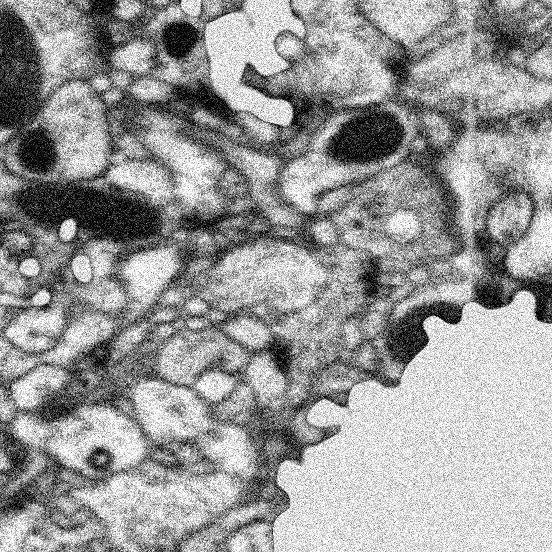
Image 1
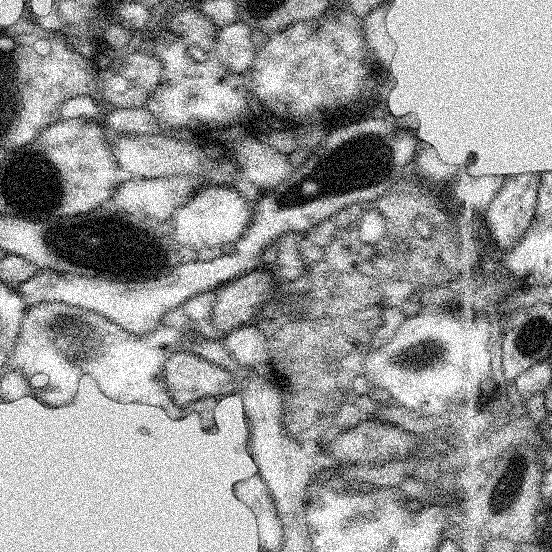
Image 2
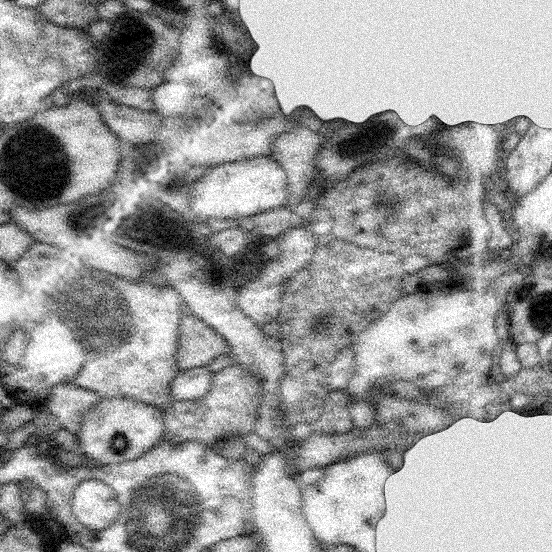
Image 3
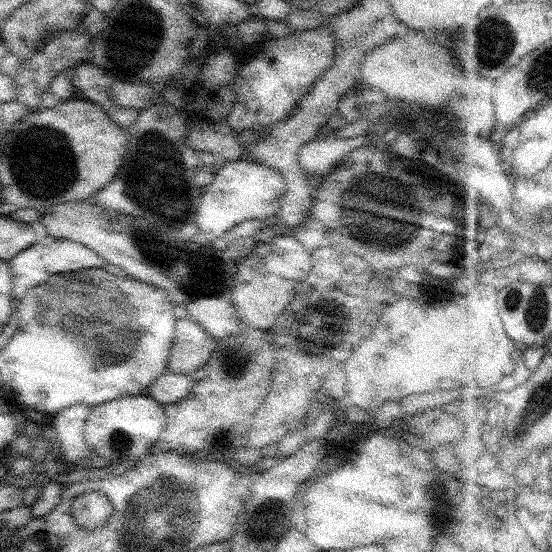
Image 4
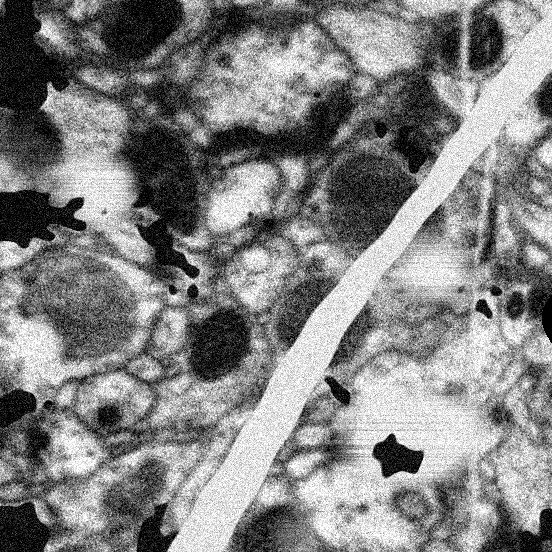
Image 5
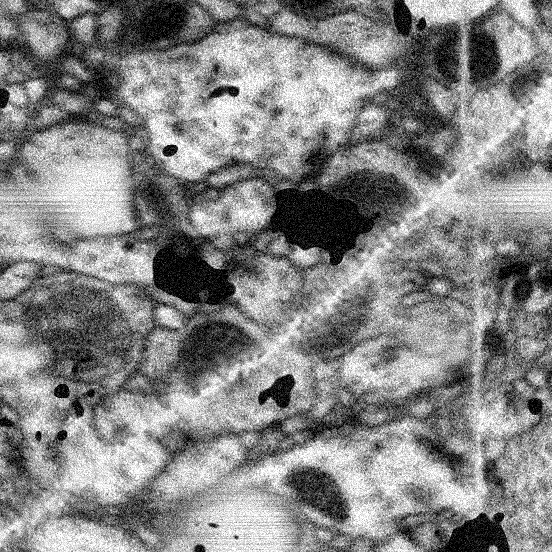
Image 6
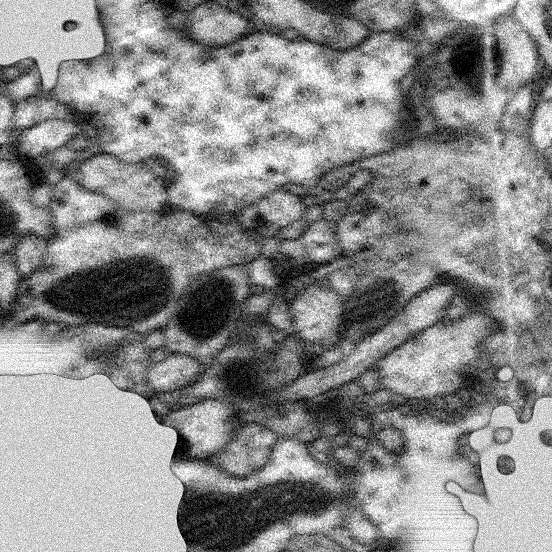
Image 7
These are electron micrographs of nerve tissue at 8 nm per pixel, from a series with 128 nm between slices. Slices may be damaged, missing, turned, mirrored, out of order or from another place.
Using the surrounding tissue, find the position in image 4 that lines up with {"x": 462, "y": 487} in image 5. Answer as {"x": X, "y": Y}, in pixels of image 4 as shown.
{"x": 459, "y": 476}

